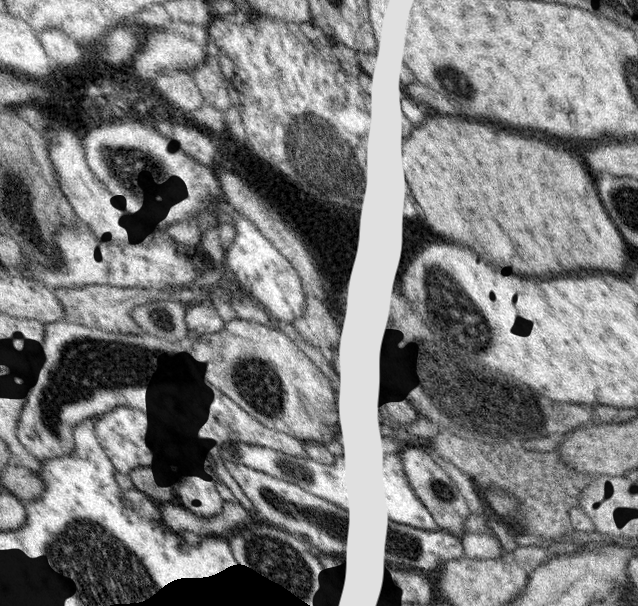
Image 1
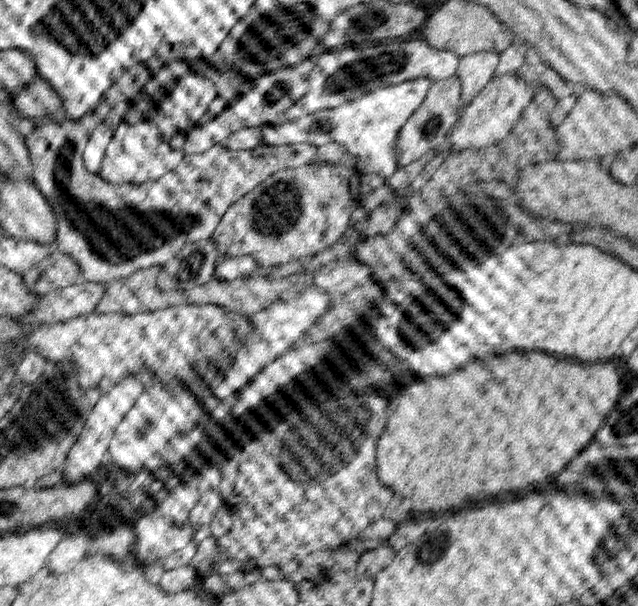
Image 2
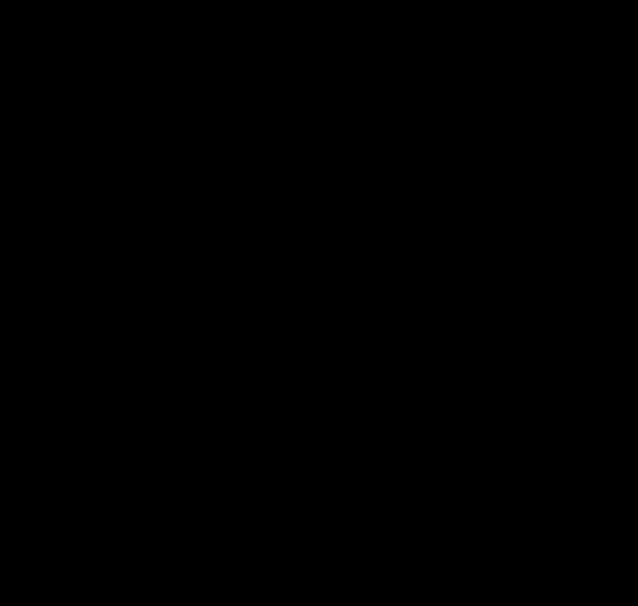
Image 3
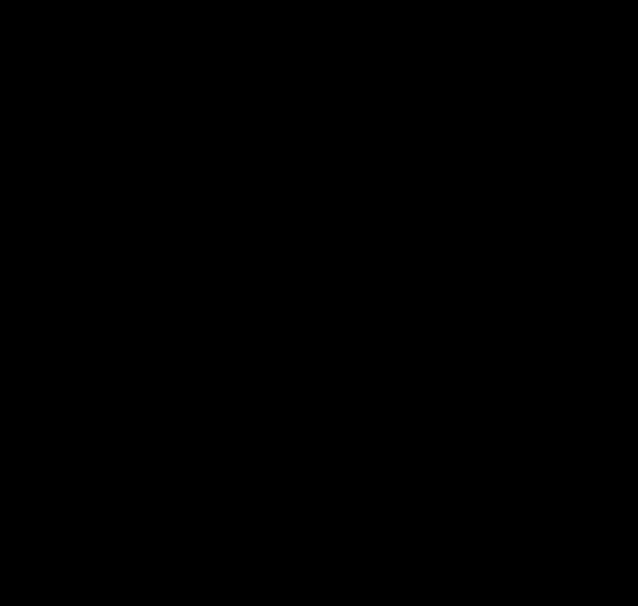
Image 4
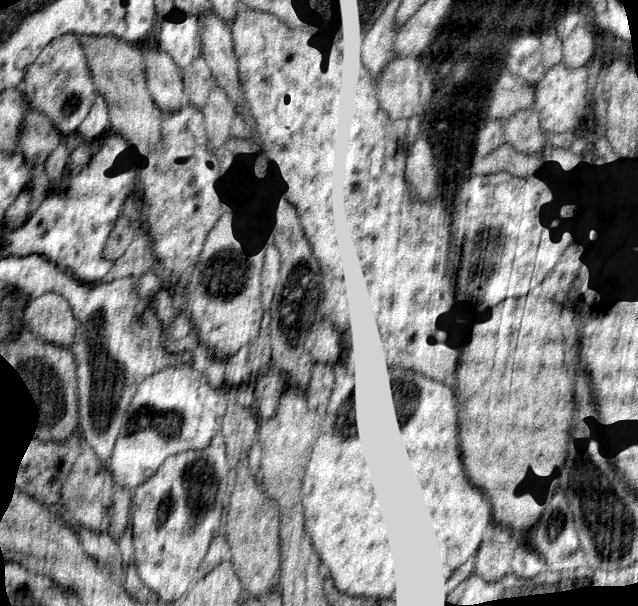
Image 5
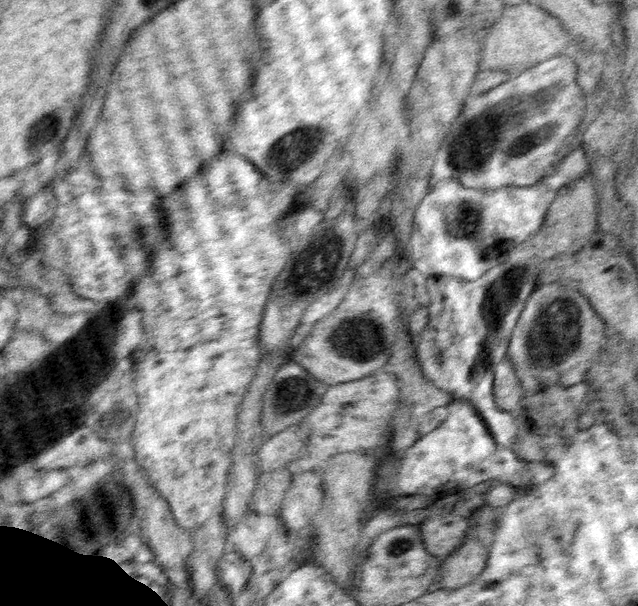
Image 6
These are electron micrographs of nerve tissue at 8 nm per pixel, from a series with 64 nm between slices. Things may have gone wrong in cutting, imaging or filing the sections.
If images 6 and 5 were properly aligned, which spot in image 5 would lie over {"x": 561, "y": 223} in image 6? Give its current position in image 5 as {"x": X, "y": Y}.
{"x": 93, "y": 477}

